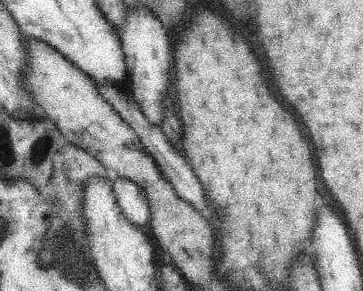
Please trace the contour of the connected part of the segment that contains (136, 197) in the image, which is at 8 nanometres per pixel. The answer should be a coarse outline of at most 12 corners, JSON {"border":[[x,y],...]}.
{"border":[[121,176],[113,180],[117,205],[139,228],[151,219],[147,192]]}

